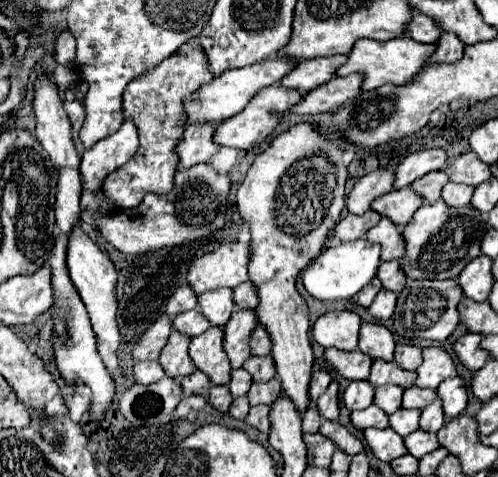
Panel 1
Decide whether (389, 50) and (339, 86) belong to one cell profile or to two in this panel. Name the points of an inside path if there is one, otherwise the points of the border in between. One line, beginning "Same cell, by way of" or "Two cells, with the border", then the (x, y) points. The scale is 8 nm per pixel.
Two cells, with the border (336, 76), (347, 77), (348, 75), (354, 73), (362, 74), (363, 79), (361, 84), (361, 92)

